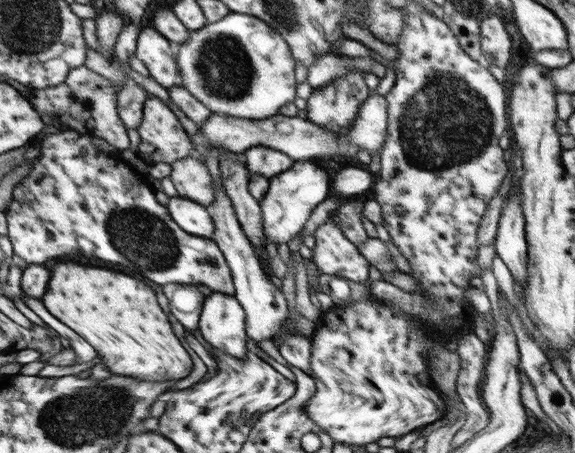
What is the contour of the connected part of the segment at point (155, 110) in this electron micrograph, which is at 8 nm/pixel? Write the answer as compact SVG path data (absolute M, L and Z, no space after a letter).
M146 94L142 124L138 132L141 141L137 154L148 165L154 162L171 165L188 156L192 148L186 132L182 130L170 108L149 94Z

